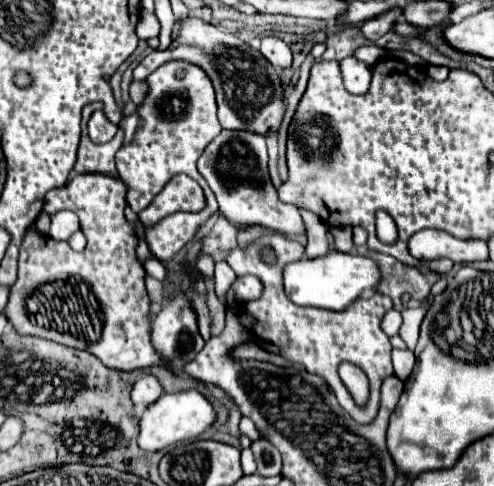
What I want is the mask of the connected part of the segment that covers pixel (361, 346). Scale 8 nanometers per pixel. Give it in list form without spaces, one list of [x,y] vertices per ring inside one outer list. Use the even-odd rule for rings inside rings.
[[[272,234],[272,236],[264,236],[250,244],[246,250],[234,248],[228,256],[226,262],[232,266],[232,270],[238,276],[244,274],[254,274],[262,280],[264,284],[264,292],[258,300],[252,300],[244,306],[246,312],[256,316],[256,326],[252,330],[254,338],[276,344],[282,348],[282,356],[302,364],[310,374],[318,374],[320,378],[324,378],[330,386],[330,390],[334,390],[338,404],[350,414],[350,418],[354,418],[354,422],[358,424],[370,424],[376,414],[378,414],[378,406],[380,406],[380,386],[384,382],[384,378],[392,376],[392,360],[390,360],[390,352],[392,352],[392,344],[390,338],[382,332],[380,322],[382,316],[392,310],[392,300],[384,294],[372,294],[372,296],[362,296],[358,300],[354,300],[350,304],[350,308],[342,310],[342,312],[332,312],[332,310],[322,310],[322,308],[302,308],[296,306],[294,302],[290,302],[284,294],[282,288],[282,270],[288,262],[294,262],[298,258],[304,256],[304,248],[298,242],[288,242],[282,234]],[[270,248],[276,254],[276,264],[264,264],[262,260],[262,250]],[[340,362],[352,362],[358,368],[362,368],[370,380],[372,386],[372,396],[366,408],[358,408],[350,394],[346,392],[344,384],[338,378],[338,364]]]

